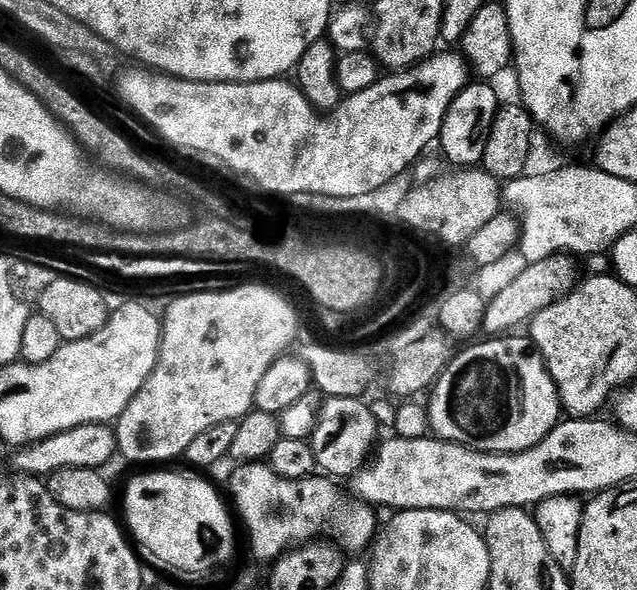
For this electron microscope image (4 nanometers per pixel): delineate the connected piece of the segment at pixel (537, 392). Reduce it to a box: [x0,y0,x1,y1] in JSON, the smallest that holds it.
[433,336,565,454]

